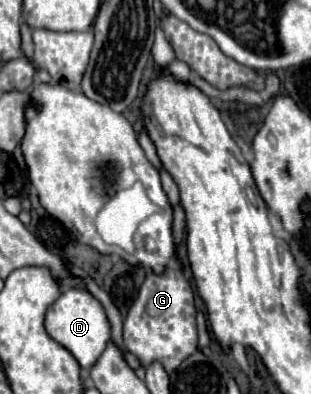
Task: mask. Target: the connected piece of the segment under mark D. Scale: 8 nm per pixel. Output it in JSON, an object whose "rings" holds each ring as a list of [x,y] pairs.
{"rings":[[[66,288],[62,290],[60,298],[48,308],[46,312],[46,332],[62,344],[66,350],[72,352],[72,356],[78,360],[80,368],[90,368],[100,354],[106,348],[106,342],[110,340],[110,324],[104,314],[104,308],[100,302],[86,290],[78,288]]]}

